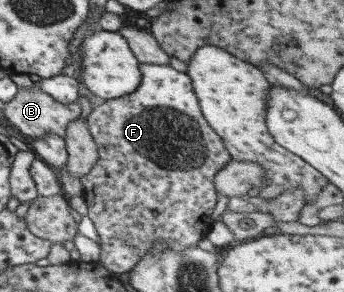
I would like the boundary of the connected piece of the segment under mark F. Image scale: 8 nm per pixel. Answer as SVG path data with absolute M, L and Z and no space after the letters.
M139 63L138 69L140 83L134 88L134 91L121 98L100 101L96 107L92 107L90 114L88 114L86 121L90 135L97 147L97 160L84 175L79 177L83 187L82 193L87 203L86 214L92 221L98 235L99 256L96 262L117 276L132 271L132 267L151 248L152 242L164 242L165 248L174 248L175 250L197 245L197 241L209 231L213 223L210 215L212 215L212 209L216 203L216 191L213 186L214 174L231 159L229 151L223 146L220 137L202 117L197 97L191 86L191 79L184 72L176 71L169 65L148 65L148 63Z

